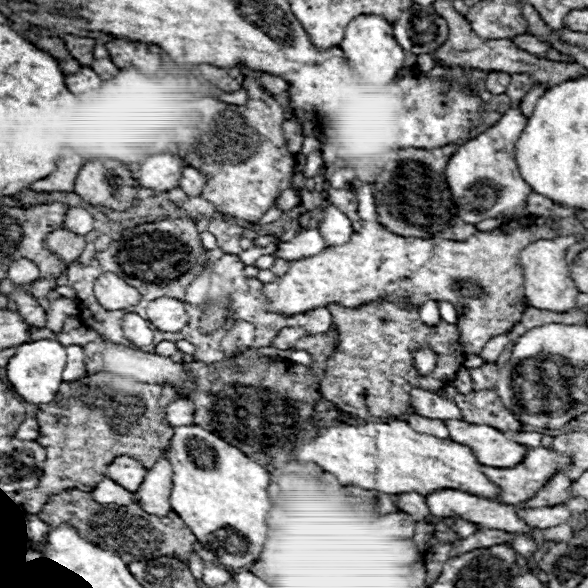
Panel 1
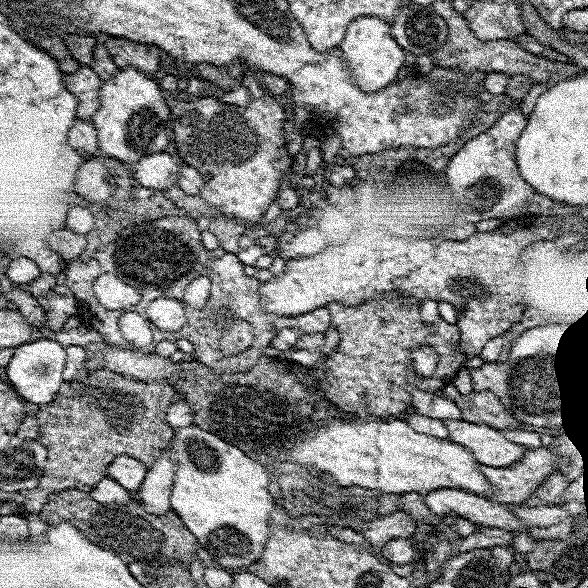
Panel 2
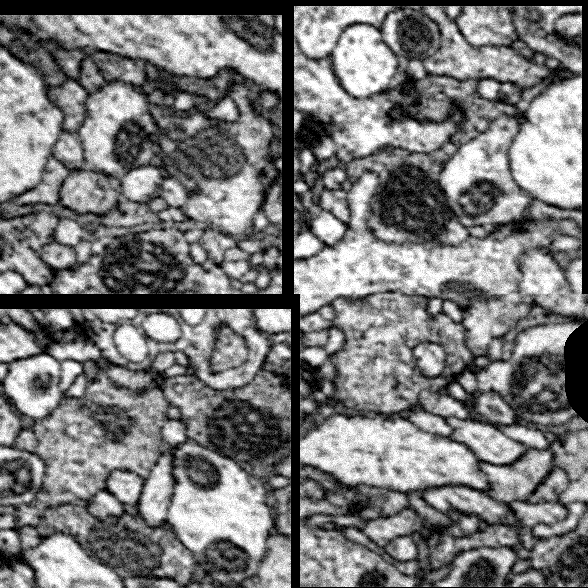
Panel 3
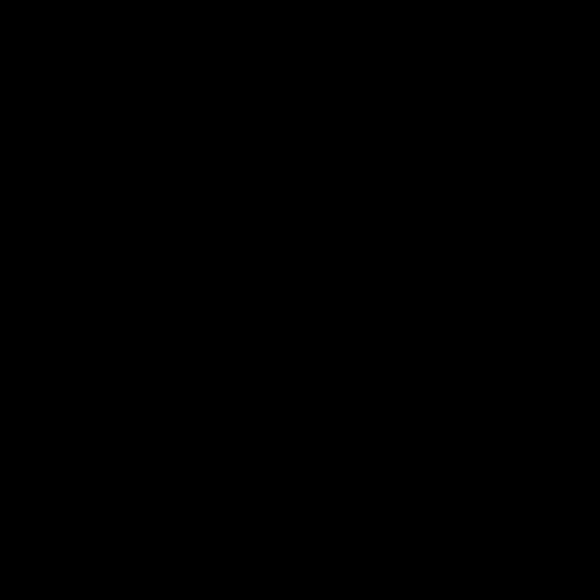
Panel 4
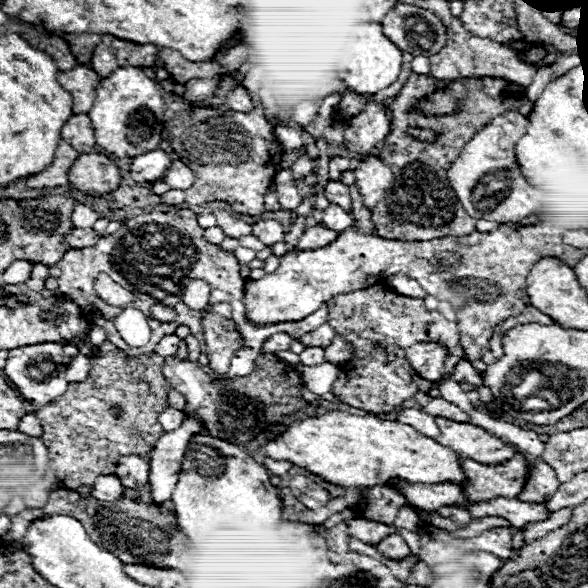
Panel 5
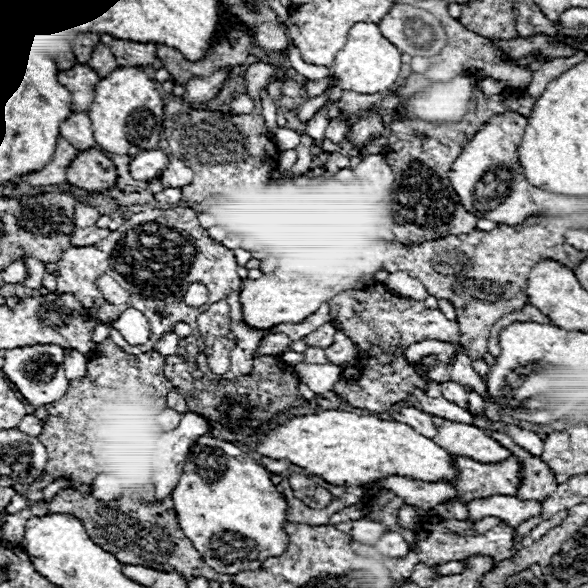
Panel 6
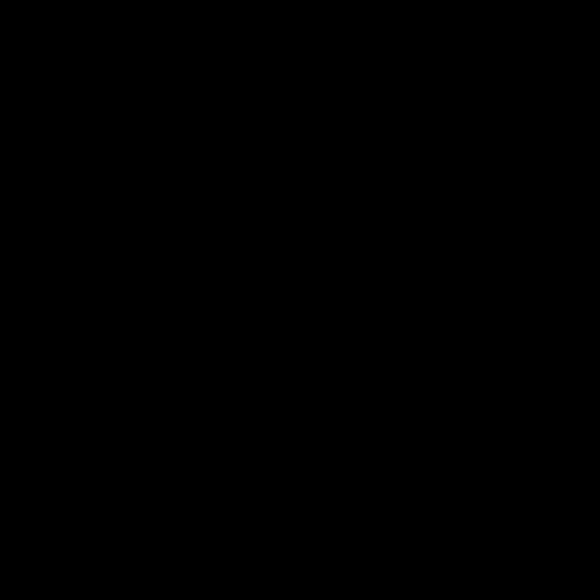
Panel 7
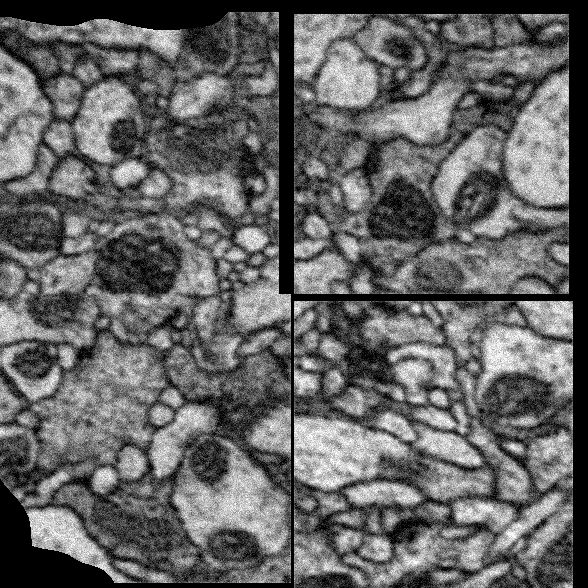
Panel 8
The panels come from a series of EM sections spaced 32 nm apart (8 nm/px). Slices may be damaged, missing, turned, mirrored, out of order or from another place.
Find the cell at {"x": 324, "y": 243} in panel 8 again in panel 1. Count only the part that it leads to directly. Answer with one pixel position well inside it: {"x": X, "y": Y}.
{"x": 308, "y": 243}

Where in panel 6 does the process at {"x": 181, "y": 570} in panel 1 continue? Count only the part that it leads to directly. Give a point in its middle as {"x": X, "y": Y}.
{"x": 167, "y": 583}

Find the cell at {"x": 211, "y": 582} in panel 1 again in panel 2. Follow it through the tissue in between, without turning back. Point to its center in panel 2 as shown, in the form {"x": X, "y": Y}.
{"x": 216, "y": 580}

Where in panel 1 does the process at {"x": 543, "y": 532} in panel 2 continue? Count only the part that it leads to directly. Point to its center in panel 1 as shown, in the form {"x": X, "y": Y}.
{"x": 559, "y": 534}

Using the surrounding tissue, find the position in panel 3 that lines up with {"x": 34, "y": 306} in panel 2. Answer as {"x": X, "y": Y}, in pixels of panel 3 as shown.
{"x": 30, "y": 320}

